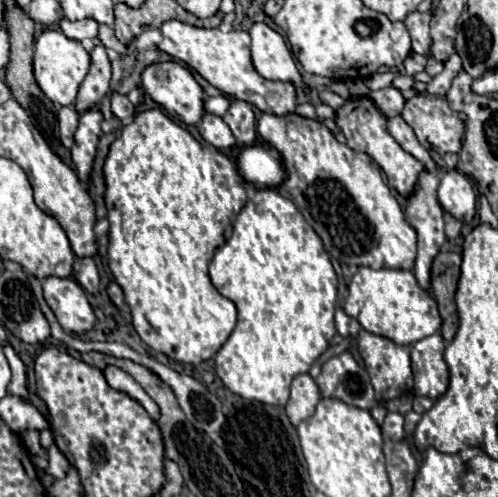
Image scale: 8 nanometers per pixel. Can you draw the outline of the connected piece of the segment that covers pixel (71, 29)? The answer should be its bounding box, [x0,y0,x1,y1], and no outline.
[58,18,98,40]

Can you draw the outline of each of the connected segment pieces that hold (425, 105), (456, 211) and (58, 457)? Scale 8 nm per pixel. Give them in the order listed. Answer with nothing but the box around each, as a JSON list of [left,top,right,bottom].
[[402,94,464,156],[438,170,476,226],[46,446,70,478]]

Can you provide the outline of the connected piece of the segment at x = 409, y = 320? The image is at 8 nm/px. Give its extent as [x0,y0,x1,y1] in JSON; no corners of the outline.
[344,266,440,346]

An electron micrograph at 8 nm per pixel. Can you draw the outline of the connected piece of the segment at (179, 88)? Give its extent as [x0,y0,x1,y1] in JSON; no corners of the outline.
[142,62,206,124]

